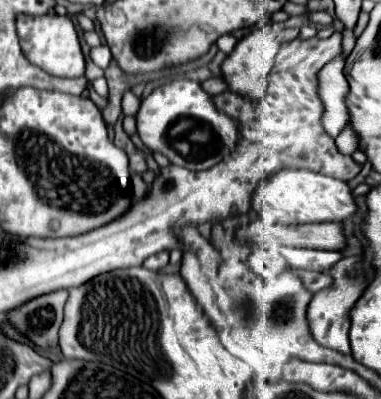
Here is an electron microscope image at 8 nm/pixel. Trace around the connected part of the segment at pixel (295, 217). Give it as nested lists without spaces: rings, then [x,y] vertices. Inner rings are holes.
[[[283,168],[275,176],[263,180],[253,196],[253,210],[277,224],[311,224],[341,222],[355,212],[351,188],[337,178],[297,168]]]

